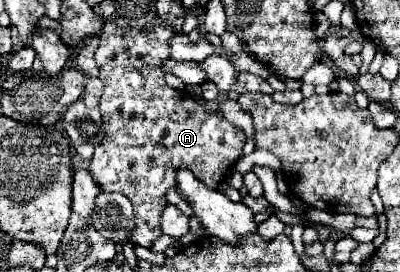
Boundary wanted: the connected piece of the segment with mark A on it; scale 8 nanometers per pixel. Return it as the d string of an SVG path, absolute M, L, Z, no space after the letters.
M105 21L101 29L101 45L95 51L95 61L99 67L99 79L105 85L99 109L103 115L105 139L103 145L95 149L91 159L91 175L103 191L119 191L127 195L127 199L135 207L135 227L131 229L129 241L141 247L151 247L153 241L161 235L161 215L167 207L167 189L177 189L175 173L179 169L189 169L203 181L209 189L217 189L225 183L233 171L235 161L243 155L243 145L247 141L243 129L225 121L221 115L221 105L229 99L227 93L219 93L215 101L199 103L187 91L171 89L163 79L163 63L171 57L169 43L173 39L173 31L165 25L157 25L151 31L145 29L121 29L117 23Z

